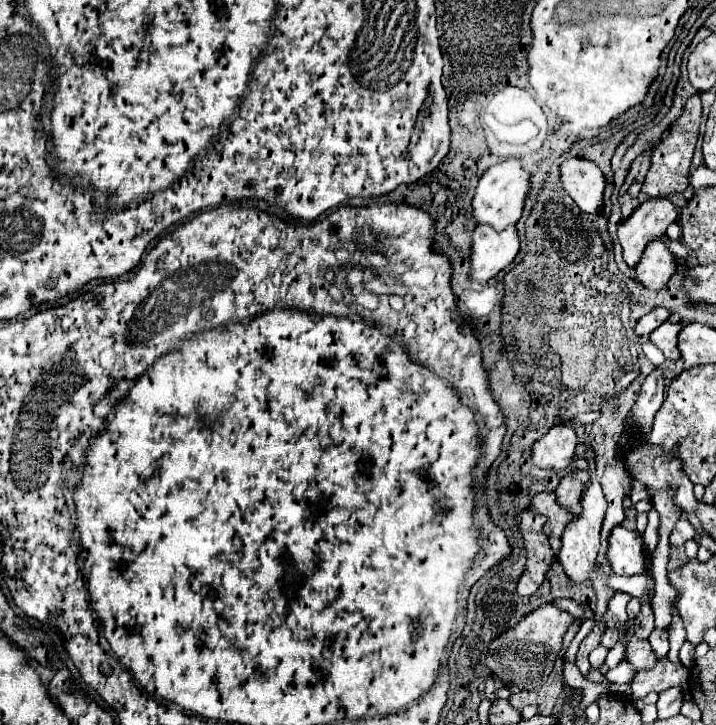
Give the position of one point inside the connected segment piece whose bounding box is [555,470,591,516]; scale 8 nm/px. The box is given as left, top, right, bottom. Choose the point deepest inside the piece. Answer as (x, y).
(570, 489)

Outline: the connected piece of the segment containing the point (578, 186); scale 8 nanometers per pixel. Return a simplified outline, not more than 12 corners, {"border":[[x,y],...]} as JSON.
{"border":[[585,158],[561,164],[561,184],[581,212],[603,206],[605,176]]}

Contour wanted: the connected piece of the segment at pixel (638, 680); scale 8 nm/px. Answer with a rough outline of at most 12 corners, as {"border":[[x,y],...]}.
{"border":[[659,658],[649,670],[635,674],[631,698],[663,692],[689,682],[689,670]]}

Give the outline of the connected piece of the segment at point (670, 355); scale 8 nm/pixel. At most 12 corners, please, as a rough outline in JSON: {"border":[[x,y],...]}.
{"border":[[669,322],[649,336],[667,360],[679,360],[681,322]]}

